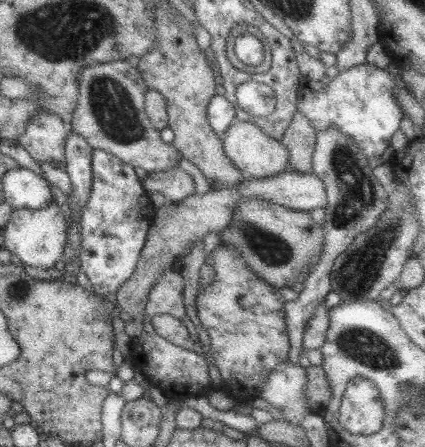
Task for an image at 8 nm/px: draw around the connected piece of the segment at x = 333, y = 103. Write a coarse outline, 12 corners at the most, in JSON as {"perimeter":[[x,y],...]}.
{"perimeter":[[363,63],[302,86],[296,111],[348,135],[370,169],[388,164],[405,89]]}

